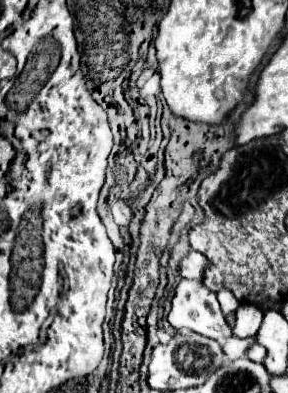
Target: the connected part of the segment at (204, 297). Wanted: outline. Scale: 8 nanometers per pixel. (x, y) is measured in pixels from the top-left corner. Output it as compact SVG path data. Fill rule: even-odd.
M182 279L178 283L168 323L176 329L188 329L216 341L234 335L220 309L216 293L206 289L200 281Z

